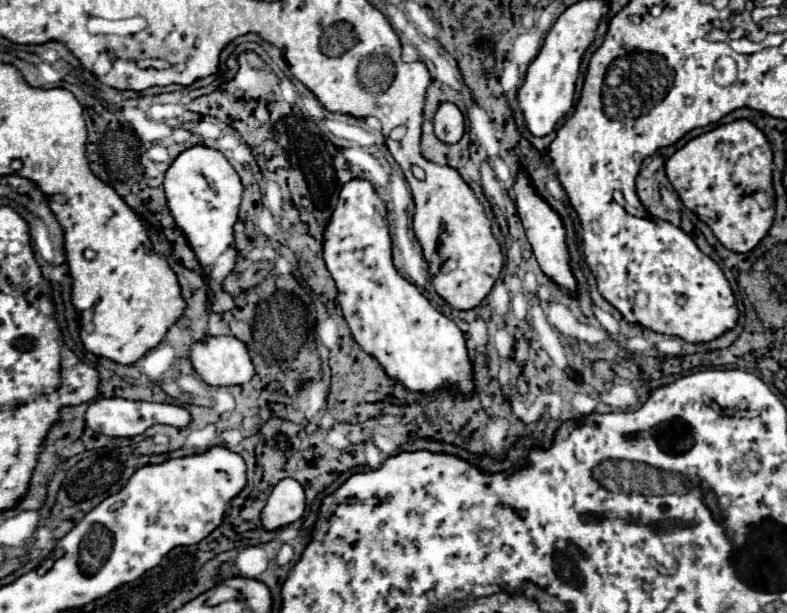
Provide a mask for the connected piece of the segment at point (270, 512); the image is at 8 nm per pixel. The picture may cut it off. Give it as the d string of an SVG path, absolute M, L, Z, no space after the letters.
M282 480L274 486L268 502L260 514L264 530L276 530L280 526L292 524L304 514L304 490L294 480Z

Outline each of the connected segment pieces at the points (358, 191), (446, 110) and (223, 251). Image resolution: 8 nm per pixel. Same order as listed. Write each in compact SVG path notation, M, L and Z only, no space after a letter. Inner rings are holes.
M352 178L342 186L336 212L332 212L328 228L324 228L322 256L330 276L336 282L338 302L354 340L366 354L378 360L378 364L392 380L400 382L410 392L434 394L446 388L452 394L462 396L464 400L470 400L474 396L474 366L468 356L464 334L450 318L440 314L414 284L410 284L396 272L392 264L392 240L388 230L386 204L374 190L372 182Z
M450 102L440 104L434 116L434 132L446 144L457 143L465 133L464 115Z
M196 144L180 152L166 172L164 190L168 208L172 218L176 220L176 226L184 232L190 248L196 252L196 258L204 268L210 312L228 312L234 308L234 298L222 290L222 282L234 270L238 258L232 226L238 220L238 206L243 189L240 176L224 158L224 154L204 144ZM208 180L212 180L212 186Z

